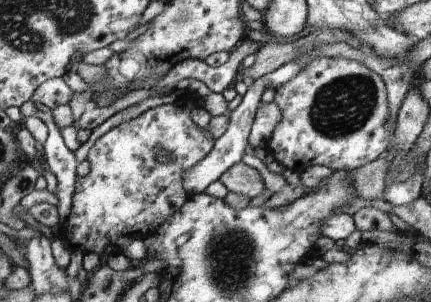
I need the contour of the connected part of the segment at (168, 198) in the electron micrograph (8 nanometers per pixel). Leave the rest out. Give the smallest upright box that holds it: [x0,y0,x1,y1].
[59,91,215,256]

